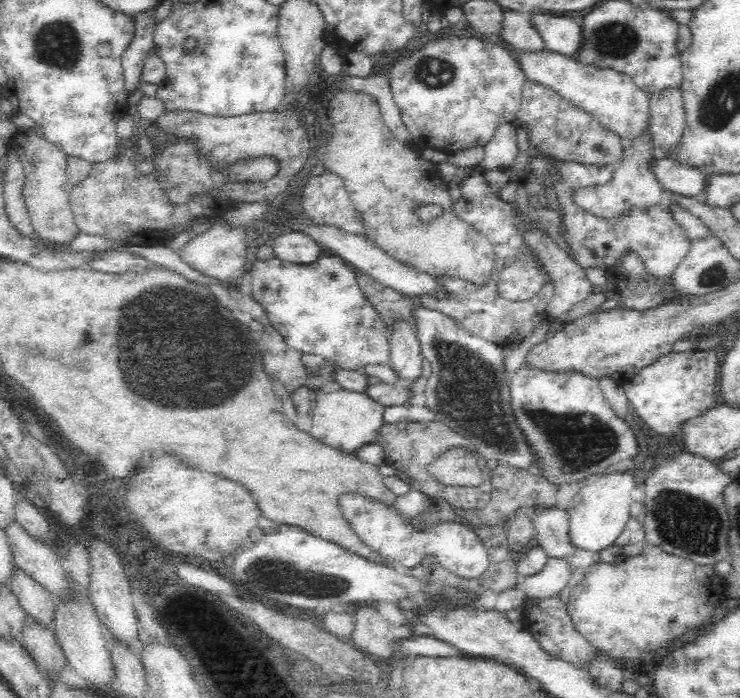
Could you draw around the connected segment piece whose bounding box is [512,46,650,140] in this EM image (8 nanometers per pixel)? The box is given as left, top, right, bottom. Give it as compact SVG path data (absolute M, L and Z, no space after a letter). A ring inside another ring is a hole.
M512 46L512 54L518 60L520 68L526 72L528 80L536 80L560 92L572 104L588 112L600 126L612 130L614 134L622 136L624 140L636 140L640 132L646 128L650 118L648 108L648 94L642 92L628 74L618 72L614 68L602 68L596 64L584 64L576 56L568 58L560 52L552 52L548 48L530 50L530 48L516 48Z

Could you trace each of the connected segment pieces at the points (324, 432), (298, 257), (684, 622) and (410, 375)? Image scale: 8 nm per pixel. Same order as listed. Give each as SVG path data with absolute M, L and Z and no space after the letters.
M346 390L328 392L328 394L320 392L320 396L316 396L316 408L312 414L312 420L314 420L312 430L308 434L320 440L322 444L344 450L348 454L356 454L356 450L368 444L376 444L380 440L386 426L384 412L386 412L386 406L372 400L368 394L346 392Z
M288 232L278 236L274 242L274 250L276 258L294 264L314 264L324 254L324 248L312 236L300 232Z
M644 542L644 550L634 556L618 556L614 564L598 562L592 564L578 586L572 590L572 598L568 604L568 614L576 622L576 630L596 648L602 648L612 658L620 660L642 660L646 664L654 664L660 654L670 652L674 644L680 644L684 632L700 630L704 624L714 622L714 612L720 608L724 594L724 578L714 572L712 566L696 564L694 560L686 560L682 556L674 556L664 552L660 546L652 542Z
M400 324L390 338L390 362L388 366L404 384L414 384L422 378L422 352L420 338L408 324Z

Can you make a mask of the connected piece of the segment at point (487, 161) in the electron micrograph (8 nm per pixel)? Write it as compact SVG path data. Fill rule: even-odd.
M502 124L492 138L492 144L486 146L486 158L480 164L480 172L508 170L518 156L518 124Z

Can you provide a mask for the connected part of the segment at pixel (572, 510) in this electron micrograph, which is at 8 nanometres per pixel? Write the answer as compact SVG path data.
M618 472L618 474L606 474L594 480L592 484L580 484L580 490L574 494L570 506L566 508L568 512L568 542L590 554L598 554L600 550L614 546L618 536L622 534L626 522L630 520L630 504L632 500L632 490L636 488L636 478L628 472Z

